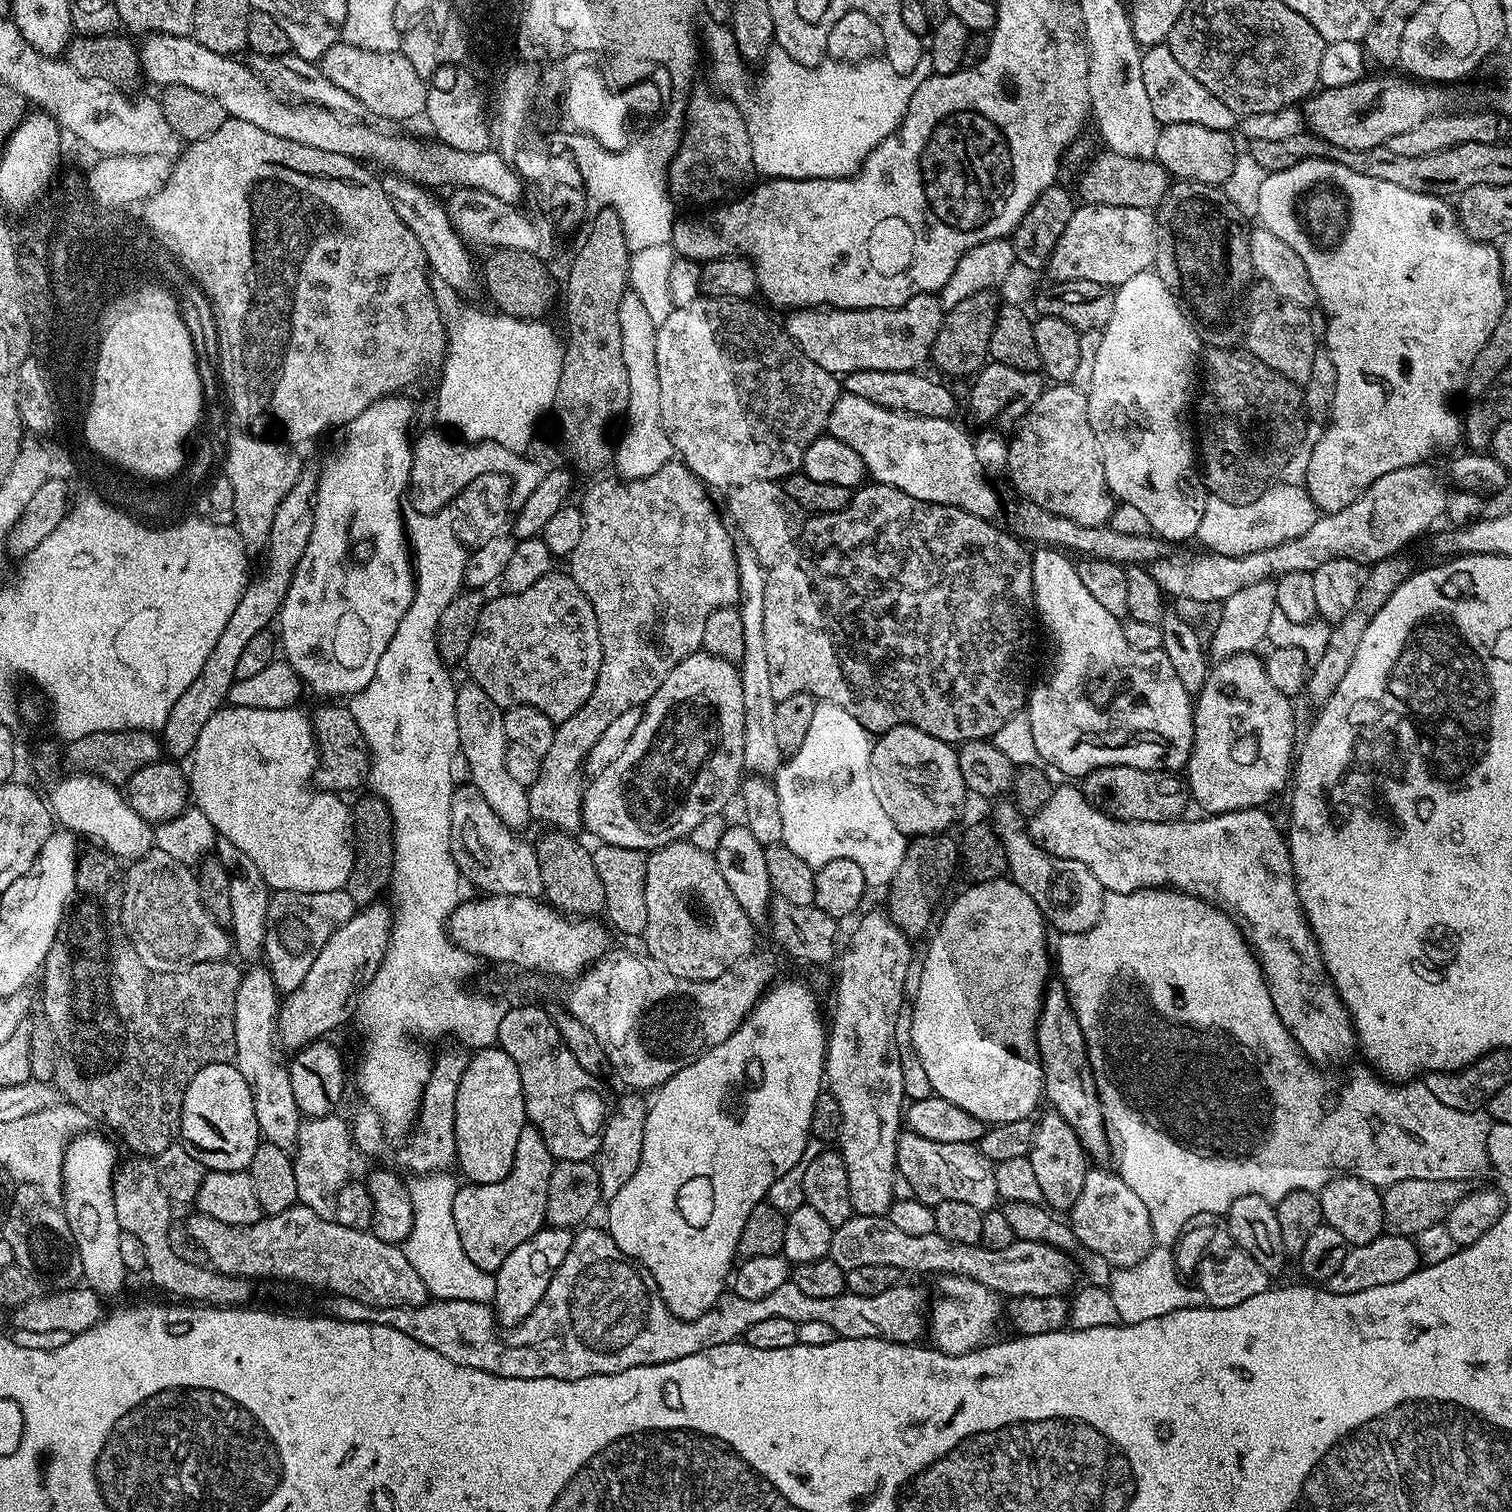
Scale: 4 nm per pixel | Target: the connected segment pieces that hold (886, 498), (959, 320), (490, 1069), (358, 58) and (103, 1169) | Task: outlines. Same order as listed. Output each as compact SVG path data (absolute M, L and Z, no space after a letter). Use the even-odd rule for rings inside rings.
M875 482L865 483L863 486L855 489L851 493L848 505L842 510L831 512L830 514L822 514L821 516L809 515L805 519L804 529L800 532L800 537L797 538L796 543L792 545L792 549L786 554L782 554L782 558L778 558L778 562L774 567L767 569L764 578L766 590L764 591L762 609L762 630L766 636L766 659L770 666L770 694L774 694L776 700L781 700L782 698L790 698L790 694L809 692L811 696L816 697L817 701L833 704L834 706L842 706L842 710L846 710L846 714L850 714L850 718L858 718L858 722L862 727L867 732L873 734L889 732L892 728L909 724L926 734L930 734L934 740L945 740L947 744L953 746L959 746L970 740L988 740L995 737L997 730L1011 716L1017 715L1025 707L1028 699L1030 688L1029 685L1024 685L1024 659L1032 652L1032 627L1037 627L1038 620L1034 615L1036 599L1034 598L1034 586L1032 585L1032 561L1029 549L1024 549L1023 546L1025 547L1025 545L1011 531L1008 531L1009 533L1003 532L1002 529L995 528L994 525L995 523L992 520L983 520L961 508L922 502L918 498L910 498L910 494L906 494L894 486Z
M979 291L978 294L970 295L970 296L962 296L959 297L953 304L955 304L952 308L948 308L944 313L944 318L942 322L942 326L939 327L938 335L934 340L934 346L932 347L932 355L930 357L931 363L934 362L935 366L942 372L950 375L950 376L964 376L966 374L973 375L978 372L980 368L983 367L984 362L980 360L980 358L984 358L987 355L988 344L989 344L989 336L993 332L994 322L999 316L1000 302L997 302L993 291Z
M499 1046L490 1048L481 1048L473 1051L468 1059L468 1065L460 1082L458 1084L458 1094L454 1106L454 1142L456 1143L456 1164L458 1168L464 1171L464 1180L474 1184L489 1184L490 1182L502 1182L502 1178L506 1178L506 1174L510 1174L510 1170L514 1166L514 1158L518 1150L518 1138L522 1134L522 1130L526 1127L528 1115L524 1109L524 1091L522 1090L522 1078L518 1074L518 1066L514 1066L514 1058L510 1058L510 1054L506 1054L504 1049Z
M338 42L326 50L318 67L334 86L342 86L346 94L354 94L362 102L365 113L373 112L384 120L412 120L425 115L429 85L400 52L367 52L353 44Z
M84 1135L73 1136L64 1152L62 1211L74 1234L78 1254L82 1258L82 1270L87 1274L87 1287L99 1292L101 1297L108 1298L123 1286L124 1276L126 1277L122 1254L118 1254L117 1250L121 1230L112 1201L112 1177L115 1176L118 1167L117 1145L111 1139L108 1141L100 1136ZM92 1256L101 1256L96 1264L96 1272L92 1272Z

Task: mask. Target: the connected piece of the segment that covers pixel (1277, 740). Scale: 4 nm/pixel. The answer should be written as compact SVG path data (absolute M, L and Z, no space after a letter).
M1241 654L1219 661L1209 671L1202 690L1194 696L1192 757L1186 765L1186 787L1194 804L1205 808L1203 811L1208 814L1237 812L1267 805L1267 800L1274 799L1284 787L1285 791L1290 784L1296 748L1292 706L1289 697L1270 686L1259 655Z

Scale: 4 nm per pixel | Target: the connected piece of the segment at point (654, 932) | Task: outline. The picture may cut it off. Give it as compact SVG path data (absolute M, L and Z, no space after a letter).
M688 838L682 840L673 840L670 844L663 844L661 848L651 849L646 856L646 930L642 933L642 941L646 947L647 955L656 960L666 970L670 970L670 974L674 974L678 978L686 978L687 980L713 980L718 978L718 974L722 974L731 964L737 964L746 956L753 955L754 948L752 943L755 942L756 936L752 933L754 922L746 914L746 910L742 910L742 906L738 902L738 898L734 898L730 886L726 886L726 878L722 878L722 870L718 870L718 862L715 855L710 852L698 850L698 846L691 844Z

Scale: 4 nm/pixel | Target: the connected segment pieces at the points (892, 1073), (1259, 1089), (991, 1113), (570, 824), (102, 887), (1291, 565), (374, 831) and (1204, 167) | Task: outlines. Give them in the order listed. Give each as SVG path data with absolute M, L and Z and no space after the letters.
M887 911L868 912L856 924L856 929L852 932L852 937L848 940L848 945L843 945L838 956L840 969L836 972L836 1009L830 1016L830 1031L828 1032L828 1053L824 1055L824 1075L826 1077L827 1091L836 1096L838 1108L841 1110L841 1124L838 1135L838 1151L840 1157L846 1162L846 1182L850 1184L850 1202L852 1210L858 1216L883 1216L892 1207L893 1190L895 1178L898 1175L896 1168L896 1143L902 1133L902 1117L905 1115L906 1097L902 1090L902 1066L900 1065L900 1055L898 1046L894 1042L894 1022L898 1022L898 1010L905 1007L904 983L908 980L908 967L912 964L912 944L913 941L889 918Z
M1165 886L1165 887L1162 887L1162 888L1140 888L1140 889L1138 889L1138 890L1137 890L1137 891L1136 891L1136 892L1108 892L1108 893L1107 893L1107 895L1105 895L1105 897L1104 897L1104 905L1103 905L1103 906L1102 906L1102 914L1101 914L1101 915L1100 915L1100 920L1099 920L1099 921L1098 921L1098 922L1094 922L1094 926L1090 926L1090 930L1086 930L1086 931L1085 931L1085 932L1065 932L1065 933L1063 933L1063 935L1061 935L1061 936L1060 936L1060 937L1059 937L1059 939L1060 939L1060 941L1058 941L1058 942L1057 942L1057 944L1056 944L1056 941L1055 941L1055 944L1054 944L1054 964L1055 964L1055 967L1056 967L1056 964L1057 964L1057 966L1058 966L1058 967L1060 967L1060 976L1061 976L1061 977L1060 977L1060 976L1059 976L1059 979L1060 979L1060 980L1061 980L1061 981L1062 981L1062 983L1063 983L1063 986L1064 986L1064 989L1065 989L1065 990L1067 990L1067 992L1068 992L1068 997L1069 997L1069 998L1070 998L1070 1002L1071 1002L1071 1003L1072 1003L1072 1009L1073 1009L1073 1010L1074 1010L1074 1014L1075 1014L1075 1015L1076 1015L1076 1017L1077 1017L1077 1018L1078 1018L1078 1026L1082 1026L1082 1034L1083 1034L1083 1035L1084 1035L1084 1037L1085 1037L1085 1038L1086 1038L1086 1042L1087 1042L1087 1043L1088 1043L1088 1057L1089 1057L1089 1058L1090 1058L1090 1066L1091 1066L1091 1067L1092 1067L1092 1073L1093 1073L1093 1074L1094 1074L1094 1078L1095 1078L1095 1079L1096 1079L1096 1089L1097 1089L1097 1090L1098 1090L1098 1094L1099 1094L1099 1095L1100 1095L1100 1105L1102 1105L1102 1107L1103 1107L1103 1108L1104 1108L1104 1122L1105 1122L1105 1125L1106 1125L1106 1129L1107 1129L1107 1135L1108 1135L1108 1136L1109 1136L1109 1137L1110 1137L1110 1148L1111 1148L1111 1151L1112 1151L1112 1152L1113 1152L1113 1153L1114 1153L1114 1160L1115 1160L1115 1156L1116 1156L1116 1164L1117 1164L1117 1166L1118 1166L1118 1167L1120 1167L1120 1168L1118 1168L1118 1167L1116 1167L1116 1168L1117 1168L1117 1169L1118 1169L1118 1175L1119 1175L1119 1176L1120 1176L1120 1177L1121 1177L1121 1179L1123 1179L1123 1180L1124 1180L1124 1181L1125 1181L1125 1182L1126 1182L1126 1185L1128 1185L1128 1186L1130 1186L1130 1188L1131 1188L1131 1189L1132 1189L1132 1190L1134 1190L1134 1193L1135 1193L1135 1194L1138 1194L1138 1197L1140 1197L1140 1198L1142 1198L1142 1203L1143 1203L1143 1205L1144 1205L1144 1206L1146 1206L1146 1209L1147 1209L1147 1213L1148 1213L1148 1214L1149 1214L1149 1220L1150 1220L1150 1226L1152 1226L1152 1227L1153 1227L1153 1238L1154 1238L1154 1240L1155 1240L1155 1243L1156 1243L1156 1244L1157 1244L1157 1245L1160 1245L1160 1246L1172 1246L1172 1245L1175 1245L1175 1242L1176 1242L1176 1239L1177 1239L1177 1238L1178 1238L1178 1234L1179 1234L1179 1233L1180 1233L1180 1231L1181 1231L1181 1230L1182 1230L1182 1226L1183 1226L1183 1225L1184 1225L1184 1224L1185 1224L1185 1223L1186 1223L1186 1222L1190 1222L1190 1218L1194 1218L1194 1214L1226 1214L1226 1213L1228 1213L1228 1211L1229 1211L1229 1210L1230 1210L1230 1206L1234 1206L1234 1202L1235 1202L1235 1201L1236 1201L1236 1200L1237 1200L1237 1199L1238 1199L1238 1198L1242 1198L1242 1197L1243 1197L1243 1196L1245 1196L1245 1195L1246 1195L1246 1194L1258 1194L1258 1195L1259 1195L1259 1196L1261 1196L1261 1197L1262 1197L1262 1198L1266 1198L1266 1199L1267 1199L1267 1200L1271 1200L1271 1201L1273 1201L1273 1202L1275 1202L1275 1201L1277 1201L1277 1200L1281 1200L1281 1199L1282 1199L1282 1198L1286 1198L1286 1194L1290 1194L1290 1193L1291 1193L1291 1192L1293 1192L1293 1191L1294 1191L1294 1190L1310 1190L1310 1191L1311 1191L1311 1192L1315 1192L1315 1193L1319 1193L1319 1191L1320 1191L1320 1189L1322 1189L1322 1188L1324 1188L1324 1187L1325 1187L1325 1186L1326 1186L1326 1185L1327 1185L1327 1184L1328 1184L1328 1183L1330 1183L1330 1181L1331 1181L1331 1180L1333 1180L1333 1179L1334 1179L1334 1177L1335 1177L1335 1176L1338 1176L1338 1175L1341 1175L1341 1174L1347 1174L1347 1175L1350 1175L1350 1176L1357 1176L1357 1177L1358 1177L1358 1178L1362 1178L1362 1179L1363 1179L1363 1180L1364 1180L1364 1181L1365 1181L1365 1182L1367 1182L1367 1183L1368 1183L1368 1184L1372 1184L1372 1185L1373 1185L1373 1186L1375 1186L1375 1188L1379 1188L1379 1189L1381 1189L1381 1190L1383 1190L1383 1189L1386 1189L1386 1188L1389 1188L1389 1187L1390 1187L1390 1186L1391 1186L1391 1185L1392 1185L1392 1184L1393 1184L1393 1183L1394 1183L1394 1182L1406 1182L1406 1181L1407 1181L1407 1180L1409 1180L1409 1179L1410 1179L1410 1178L1434 1178L1434 1179L1435 1179L1435 1180L1443 1180L1443 1179L1445 1179L1445 1176L1446 1176L1446 1174L1468 1174L1468 1173L1464 1173L1464 1172L1480 1172L1480 1171L1482 1171L1482 1170L1483 1170L1483 1168L1485 1168L1485 1169L1487 1169L1487 1168L1488 1168L1488 1167L1489 1167L1489 1162L1488 1162L1488 1155L1487 1155L1487 1154L1486 1154L1486 1138L1487 1138L1487 1137L1488 1137L1488 1129L1489 1129L1489 1127L1490 1127L1490 1120L1489 1120L1489 1117L1488 1117L1488 1116L1487 1116L1487 1115L1485 1115L1485 1113L1484 1113L1484 1112L1483 1112L1483 1111L1480 1111L1480 1110L1477 1110L1477 1111L1475 1111L1475 1112L1463 1112L1463 1111L1462 1111L1462 1110L1454 1110L1454 1106L1446 1106L1446 1105L1445 1105L1445 1104L1443 1104L1443 1103L1442 1103L1442 1102L1438 1102L1438 1098L1434 1098L1434 1094L1430 1094L1430 1090L1426 1090L1426 1086L1425 1086L1425 1085L1424 1085L1424 1083L1422 1083L1422 1082L1389 1082L1389 1081L1388 1081L1388 1080L1387 1080L1387 1079L1384 1079L1384 1078L1381 1078L1381 1077L1380 1077L1380 1076L1379 1076L1379 1075L1377 1075L1377 1073L1376 1073L1376 1072L1375 1072L1375 1071L1373 1071L1373 1069L1372 1069L1372 1068L1371 1068L1371 1067L1368 1067L1368 1066L1364 1066L1364 1067L1365 1067L1365 1068L1352 1068L1352 1069L1350 1069L1350 1070L1349 1070L1349 1072L1348 1072L1348 1080L1344 1080L1344 1081L1342 1081L1342 1082L1341 1082L1341 1084L1339 1084L1339 1082L1338 1082L1338 1081L1336 1081L1336 1080L1335 1080L1335 1078L1334 1078L1334 1077L1332 1077L1332 1076L1323 1076L1323 1074L1322 1074L1322 1073L1320 1073L1320 1072L1323 1072L1323 1071L1321 1071L1321 1069L1320 1069L1320 1068L1319 1068L1319 1067L1317 1067L1317 1065L1316 1065L1316 1064L1315 1064L1315 1063L1313 1063L1313 1061L1311 1061L1311 1060L1309 1060L1309 1059L1308 1059L1308 1057L1307 1057L1307 1056L1305 1056L1305 1054L1304 1054L1304 1052L1303 1052L1303 1050L1302 1050L1302 1049L1301 1049L1301 1048L1297 1048L1297 1047L1296 1047L1296 1042L1295 1042L1295 1040L1293 1040L1293 1038L1292 1038L1292 1035L1290 1035L1290 1033L1288 1033L1288 1027L1287 1027L1287 1026L1286 1026L1286 1025L1284 1025L1284 1023L1283 1023L1283 1022L1282 1022L1282 1018L1280 1018L1280 1017L1279 1017L1279 1016L1278 1016L1278 1014L1277 1014L1277 1013L1276 1013L1276 1007L1275 1007L1275 1006L1274 1006L1274 1002L1273 1002L1273 1001L1272 1001L1272 995L1271 995L1271 994L1270 994L1270 990L1269 990L1269 989L1268 989L1268 983L1266 983L1266 982L1265 982L1265 980L1264 980L1264 971L1263 971L1263 970L1262 970L1262 969L1260 969L1260 962L1259 962L1259 960L1257 960L1257 958L1256 958L1256 953L1255 953L1255 952L1253 952L1253 951L1252 951L1252 949L1251 949L1251 947L1250 947L1250 945L1249 945L1249 943L1248 943L1248 941L1247 941L1247 939L1246 939L1246 937L1245 937L1245 935L1244 935L1244 933L1243 933L1243 931L1242 931L1242 928L1241 928L1241 925L1240 925L1240 924L1239 924L1239 923L1237 923L1237 921L1236 921L1236 920L1235 920L1235 919L1233 919L1233 917L1232 917L1232 916L1231 916L1231 915L1229 915L1229 913L1228 913L1228 912L1227 912L1227 911L1225 911L1225 909L1224 909L1224 908L1223 908L1223 907L1220 907L1220 906L1217 906L1217 905L1216 905L1216 904L1215 904L1215 903L1212 903L1212 904L1213 904L1213 905L1212 905L1212 904L1207 904L1207 902L1206 902L1206 901L1204 901L1204 900L1207 900L1207 899L1204 899L1204 898L1201 898L1201 897L1200 897L1200 896L1199 896L1199 895L1196 895L1196 894L1193 894L1193 893L1191 893L1191 892L1186 892L1186 891L1183 891L1183 890L1177 890L1177 889L1175 889L1175 888L1173 888L1173 887L1171 887L1171 886Z
M1011 878L999 880L981 880L973 883L948 909L944 917L935 925L931 933L932 941L928 944L928 953L924 956L924 965L920 968L920 981L916 984L916 1004L912 1008L912 1045L918 1054L918 1062L926 1069L926 1078L930 1078L933 1093L942 1099L958 1106L966 1114L972 1115L985 1126L1001 1124L1002 1122L1018 1122L1029 1119L1041 1107L1044 1096L1044 1071L1040 1065L1040 1055L1036 1045L1036 1023L1040 1013L1040 1003L1044 990L1049 983L1048 964L1050 968L1050 940L1044 933L1046 921L1044 914L1038 910L1034 898L1022 890Z
M669 462L660 470L654 470L654 474L641 480L611 479L600 480L585 490L584 501L579 501L578 504L582 514L582 538L578 542L578 546L574 546L572 555L566 560L569 568L567 571L570 573L572 581L580 587L582 594L586 594L590 606L594 606L594 618L598 618L598 634L602 638L602 666L598 670L598 682L594 682L594 691L590 693L590 698L586 698L586 702L582 702L581 708L575 714L570 714L570 718L556 724L554 742L540 761L537 780L527 787L529 817L533 821L541 820L542 823L548 824L544 826L549 829L569 834L575 833L577 831L575 828L579 829L582 824L580 806L584 799L584 788L582 783L580 784L580 776L582 777L584 762L588 759L590 748L594 746L594 742L598 742L598 738L602 738L602 734L612 725L614 718L618 718L618 714L626 714L626 710L640 708L647 704L648 699L654 694L654 690L658 690L658 686L662 686L666 674L670 674L670 670L674 670L674 666L678 666L678 662L682 662L690 654L701 651L706 630L706 618L710 618L710 614L714 610L733 607L740 599L740 579L736 577L734 544L728 541L728 532L724 529L723 522L712 513L707 498L700 493L702 485L699 478L686 465L682 462Z
M96 846L89 852L79 853L76 897L62 918L44 959L42 1016L50 1030L54 1030L57 1093L83 1112L89 1121L97 1120L113 1128L115 1139L121 1145L124 1143L129 1153L155 1158L177 1143L182 1098L194 1074L211 1064L231 1064L236 1059L234 998L242 972L232 965L231 959L198 962L178 972L155 972L146 967L122 935L117 913L104 904L96 908L96 892L123 893L125 877L119 866L117 857Z
M1468 454L1472 456L1460 456L1448 469L1444 476L1436 468L1431 468L1431 463L1421 462L1411 464L1398 470L1390 470L1390 474L1382 474L1382 478L1374 481L1365 492L1360 495L1350 506L1346 506L1337 512L1320 514L1314 526L1302 534L1301 537L1294 538L1292 541L1284 541L1280 545L1274 545L1266 549L1260 549L1256 553L1246 554L1242 557L1226 557L1213 554L1203 554L1204 556L1175 556L1169 554L1161 560L1155 560L1150 564L1150 571L1154 582L1163 590L1165 597L1173 601L1182 598L1191 598L1197 602L1214 602L1223 604L1230 594L1238 594L1246 586L1254 586L1254 582L1272 580L1286 574L1295 572L1315 572L1318 566L1322 566L1331 560L1352 560L1361 566L1371 566L1384 560L1387 556L1395 556L1405 551L1411 540L1416 540L1420 535L1427 533L1433 527L1432 523L1436 519L1445 515L1447 498L1450 493L1448 480L1455 491L1469 492L1483 498L1489 498L1500 492L1507 486L1510 474L1490 454Z
M375 794L357 795L356 805L351 805L352 835L356 845L356 861L350 870L346 890L358 906L367 906L377 899L380 891L392 883L392 863L396 860L394 838L392 837L392 816L383 800Z
M1190 122L1163 125L1158 134L1155 161L1162 165L1169 177L1176 180L1192 180L1203 184L1227 185L1234 174L1234 162L1238 155L1232 132L1210 130L1210 126L1198 126Z

